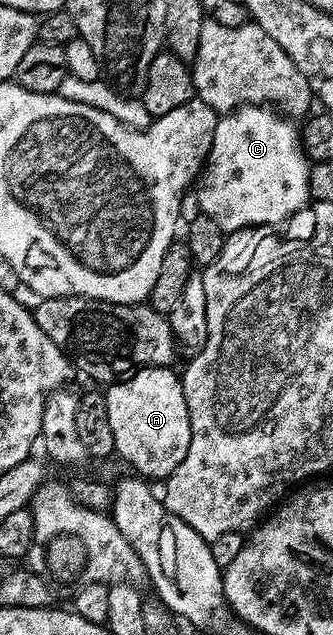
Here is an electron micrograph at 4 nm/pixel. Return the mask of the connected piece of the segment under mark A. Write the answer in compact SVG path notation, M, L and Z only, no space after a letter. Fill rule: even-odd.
M141 366L123 380L111 383L104 394L116 454L124 457L136 469L133 471L145 480L167 480L174 468L186 460L190 448L190 416L184 383L181 375L174 371L167 366Z

